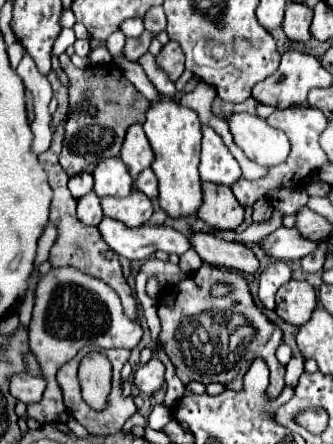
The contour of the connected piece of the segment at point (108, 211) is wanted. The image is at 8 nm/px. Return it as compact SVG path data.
M139 190L131 192L127 198L101 198L101 206L105 216L115 218L131 228L145 224L153 214L151 200Z

